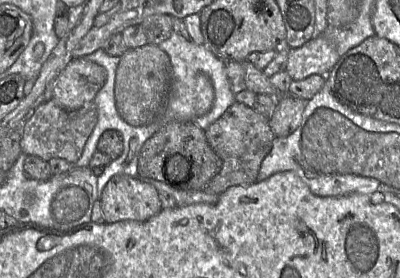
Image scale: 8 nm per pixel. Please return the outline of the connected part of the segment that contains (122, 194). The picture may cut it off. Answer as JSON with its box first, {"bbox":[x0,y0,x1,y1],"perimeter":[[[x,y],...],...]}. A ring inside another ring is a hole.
{"bbox":[100,174,162,224],"perimeter":[[[126,174],[115,175],[109,180],[101,193],[100,204],[107,224],[146,222],[162,210],[157,189]]]}

